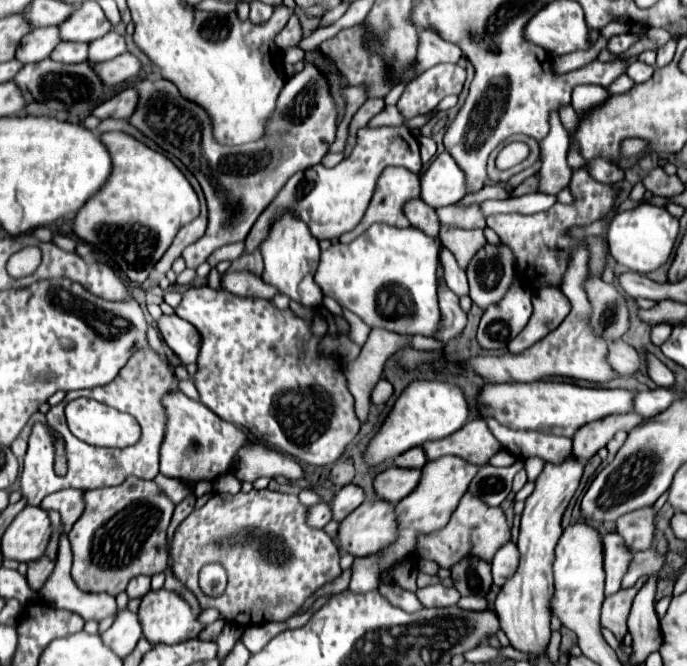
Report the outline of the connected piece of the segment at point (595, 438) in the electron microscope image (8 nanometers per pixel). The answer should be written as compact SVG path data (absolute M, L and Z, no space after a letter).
M635 412L622 414L622 416L610 416L608 420L600 420L600 422L592 422L590 426L584 426L580 432L576 432L576 436L572 438L574 442L574 450L572 456L576 460L588 462L600 448L604 448L616 432L624 430L630 432L632 428L640 424L643 417Z

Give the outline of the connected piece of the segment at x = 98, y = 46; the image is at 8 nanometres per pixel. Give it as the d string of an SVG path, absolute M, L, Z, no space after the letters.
M112 30L106 36L102 36L90 44L88 60L90 62L106 62L106 60L112 60L124 52L126 52L126 40Z

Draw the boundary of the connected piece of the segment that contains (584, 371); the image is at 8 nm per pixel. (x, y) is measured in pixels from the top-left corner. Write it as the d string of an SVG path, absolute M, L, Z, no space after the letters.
M576 246L572 250L568 268L562 278L562 292L570 300L572 310L564 318L564 322L552 330L548 336L544 336L540 342L530 346L528 350L520 354L504 354L504 356L476 356L470 358L466 368L476 372L478 376L490 378L492 382L534 382L544 376L568 376L568 378L578 378L578 380L590 380L590 382L608 382L616 374L606 362L606 342L596 336L592 324L590 324L590 300L586 296L584 284L588 278L588 262L590 262L590 252L588 248Z

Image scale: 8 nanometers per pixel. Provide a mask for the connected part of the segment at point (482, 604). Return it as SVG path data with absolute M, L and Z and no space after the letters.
M471 594L461 597L457 605L463 610L482 611L488 608L488 600L478 594Z

